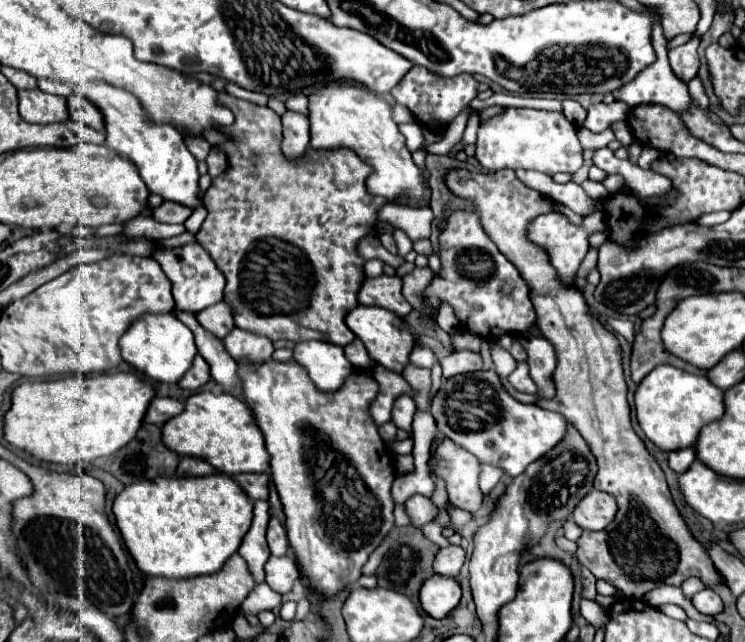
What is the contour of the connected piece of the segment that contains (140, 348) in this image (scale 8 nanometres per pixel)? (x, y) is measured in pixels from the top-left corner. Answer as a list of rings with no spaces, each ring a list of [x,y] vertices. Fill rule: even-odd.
[[[173,313],[143,315],[127,329],[123,339],[119,341],[119,347],[123,351],[125,363],[147,375],[151,381],[159,383],[177,383],[189,371],[197,353],[191,329],[181,323]]]

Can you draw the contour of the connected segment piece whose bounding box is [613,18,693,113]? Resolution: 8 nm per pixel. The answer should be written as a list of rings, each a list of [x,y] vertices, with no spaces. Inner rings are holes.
[[[658,18],[655,20],[652,30],[652,43],[657,43],[657,61],[651,65],[651,67],[645,67],[631,83],[619,87],[617,91],[613,91],[613,97],[617,101],[625,101],[627,105],[637,105],[637,103],[663,103],[667,105],[669,109],[673,111],[685,111],[693,105],[693,97],[687,89],[687,85],[680,81],[673,73],[668,58],[668,50],[665,45],[665,37],[663,37],[663,31],[661,31],[661,20]]]

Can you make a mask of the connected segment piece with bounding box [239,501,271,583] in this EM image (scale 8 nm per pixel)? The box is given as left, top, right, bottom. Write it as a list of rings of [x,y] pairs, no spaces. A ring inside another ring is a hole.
[[[255,501],[253,503],[253,523],[247,535],[243,537],[243,543],[239,547],[239,555],[247,561],[253,577],[257,583],[263,581],[263,565],[269,559],[269,547],[265,541],[265,529],[269,521],[269,503],[267,501]]]

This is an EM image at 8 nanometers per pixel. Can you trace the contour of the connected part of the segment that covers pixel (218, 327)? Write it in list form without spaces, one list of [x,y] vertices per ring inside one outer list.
[[[225,301],[215,303],[215,305],[199,311],[197,313],[197,321],[199,321],[199,325],[205,331],[209,331],[211,335],[215,335],[217,339],[223,339],[231,331],[231,327],[235,327],[233,325],[231,307]]]

